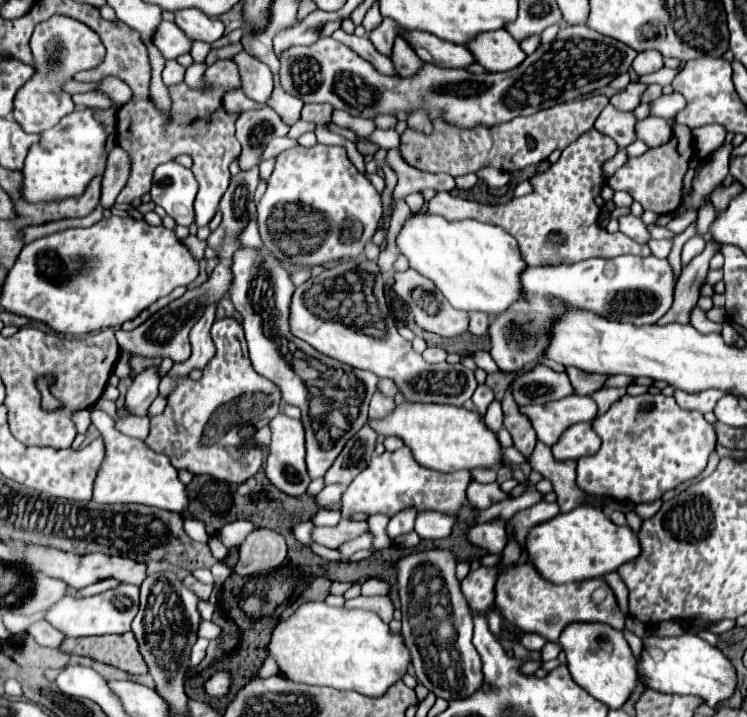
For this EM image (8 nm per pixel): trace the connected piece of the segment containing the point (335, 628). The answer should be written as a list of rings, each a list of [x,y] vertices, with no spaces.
[[[321,600],[301,604],[289,618],[277,620],[271,640],[269,640],[269,656],[277,662],[279,672],[293,682],[303,682],[311,686],[331,686],[337,690],[355,690],[365,696],[381,696],[389,684],[395,684],[407,672],[411,662],[409,650],[405,648],[401,634],[391,634],[389,626],[369,610],[347,610],[347,608],[331,608]]]

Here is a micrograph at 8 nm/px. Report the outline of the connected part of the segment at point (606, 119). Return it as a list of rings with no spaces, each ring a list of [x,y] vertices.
[[[607,104],[599,114],[595,128],[601,134],[613,138],[619,148],[627,148],[631,142],[635,142],[635,124],[637,118],[633,112],[621,112],[611,104]]]

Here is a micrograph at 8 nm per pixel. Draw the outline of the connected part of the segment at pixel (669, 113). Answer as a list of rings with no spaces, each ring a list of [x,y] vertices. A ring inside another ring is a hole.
[[[679,92],[673,94],[663,94],[657,100],[651,102],[651,116],[661,116],[661,118],[675,118],[677,112],[681,112],[687,106],[687,100],[683,100],[683,96]]]

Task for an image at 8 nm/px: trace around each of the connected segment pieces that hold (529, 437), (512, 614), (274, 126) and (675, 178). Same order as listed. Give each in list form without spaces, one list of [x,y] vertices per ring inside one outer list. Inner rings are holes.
[[[509,390],[505,392],[505,398],[503,398],[503,416],[505,416],[505,428],[511,432],[511,438],[513,438],[513,446],[525,456],[525,460],[529,460],[537,444],[537,434],[533,432],[533,426],[529,424],[529,420],[521,416],[519,406],[515,404],[513,396],[509,396]]]
[[[515,562],[515,564],[507,564],[497,578],[495,584],[495,606],[499,610],[499,614],[515,628],[523,630],[523,632],[537,632],[543,634],[547,640],[555,642],[561,634],[561,630],[565,628],[565,624],[579,620],[579,622],[607,622],[617,630],[625,628],[625,620],[623,620],[623,612],[617,606],[615,594],[611,592],[611,588],[603,582],[603,578],[595,578],[595,580],[583,580],[579,584],[553,584],[547,582],[533,566],[529,566],[527,562]]]
[[[273,108],[243,112],[237,120],[237,140],[243,146],[239,164],[243,168],[257,166],[261,162],[261,154],[269,144],[269,140],[285,136],[287,132],[289,126],[279,118],[279,114]]]
[[[677,124],[677,132],[673,132],[673,138],[667,144],[659,148],[649,148],[643,156],[629,158],[629,162],[611,176],[609,186],[613,190],[629,192],[633,200],[637,200],[645,210],[653,210],[655,214],[675,212],[681,206],[683,176],[689,168],[689,160],[693,152],[695,152],[695,144],[691,130],[687,126]]]

